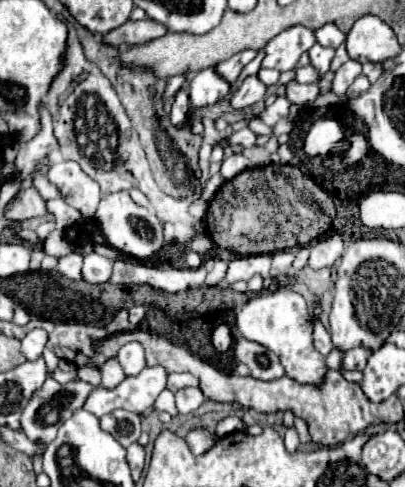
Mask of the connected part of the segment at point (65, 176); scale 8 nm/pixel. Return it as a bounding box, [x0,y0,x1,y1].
[47,162,101,214]

